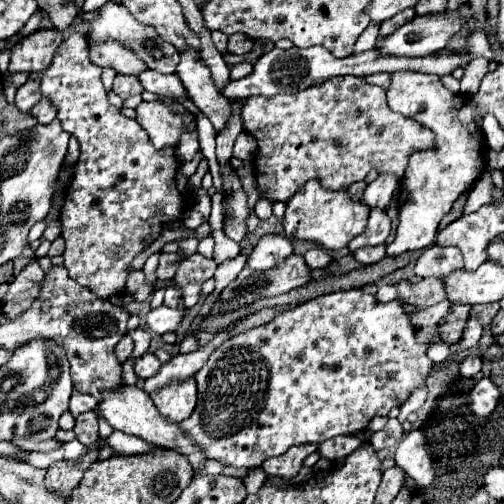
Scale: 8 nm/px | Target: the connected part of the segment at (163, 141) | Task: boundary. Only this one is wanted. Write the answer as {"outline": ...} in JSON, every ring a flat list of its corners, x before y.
{"outline":[[141,102,135,108,137,122,149,134,155,148,177,146,183,126,195,128,195,118,189,114,175,114,163,102]]}

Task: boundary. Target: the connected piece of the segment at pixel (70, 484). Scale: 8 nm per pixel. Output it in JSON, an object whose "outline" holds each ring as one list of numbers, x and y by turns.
{"outline":[[97,444,89,446,89,452,79,460,61,460,53,462,45,476,45,486,51,492,61,492,61,496,71,496,71,492,79,486,85,470,97,460]]}

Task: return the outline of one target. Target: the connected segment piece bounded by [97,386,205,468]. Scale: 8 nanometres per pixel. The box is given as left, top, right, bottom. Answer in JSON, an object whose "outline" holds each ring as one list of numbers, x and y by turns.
{"outline":[[121,386,117,390,109,390,109,392,101,392,101,400,97,404,97,410,101,412,101,416,115,428,115,430,121,430,125,434,133,434,133,436,139,436,143,440,149,440,157,446,163,446,163,448,171,448,171,450,177,450,181,454,185,454,191,462,193,468,197,468,203,460,205,460,205,454,195,448,195,442,191,438,187,438,177,424,169,422,165,416,161,416,155,408,155,404,151,402,149,394,143,392,141,388,137,386]]}

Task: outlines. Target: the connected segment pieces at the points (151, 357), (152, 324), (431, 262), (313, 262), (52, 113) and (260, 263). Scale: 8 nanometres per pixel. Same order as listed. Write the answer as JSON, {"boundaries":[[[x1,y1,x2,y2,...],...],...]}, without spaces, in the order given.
{"boundaries":[[[143,354,141,358,135,360,135,374,139,378,143,378,143,380,157,374,159,368,161,368,161,362,159,362,159,358,155,354]],[[159,306,159,308,149,310,149,312,145,314,145,328,147,328,147,330,151,330,153,334,175,332,175,330,177,330,177,326,181,324,183,316,185,316,185,310]],[[429,246,423,250,421,258,415,264,415,274,421,278,437,276,443,278,449,272,463,268,463,256,459,248,443,248,443,246]],[[311,248,305,254,305,262,309,268,325,268,331,262,331,256,323,248]],[[41,98,41,100,33,106,31,116,33,116,39,124,49,124,49,122,53,122,53,118,57,116,57,110,55,110,55,106,53,106,49,100]],[[265,234,257,242,257,246,253,248,253,252,249,254,247,266,253,268,253,270,275,268,289,254,293,254,293,246,291,246,289,238,283,238,283,236,277,236,277,234]]]}

